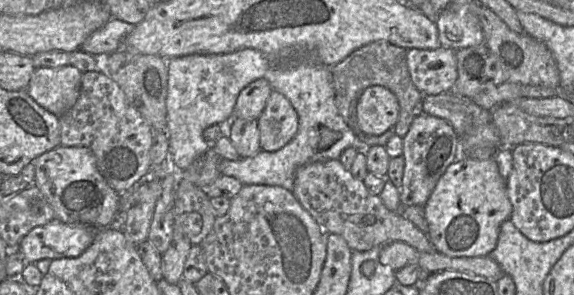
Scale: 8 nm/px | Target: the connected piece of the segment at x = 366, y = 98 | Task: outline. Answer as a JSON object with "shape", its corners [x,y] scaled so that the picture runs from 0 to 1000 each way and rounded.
{"shape":[[[643,292],[624,336],[620,390],[624,427],[636,454],[664,458],[693,410],[693,336],[669,292]]]}

